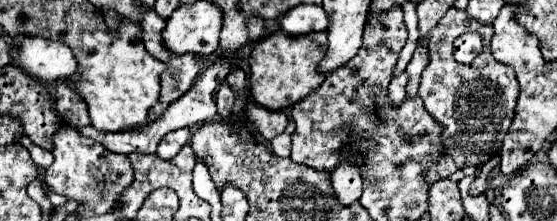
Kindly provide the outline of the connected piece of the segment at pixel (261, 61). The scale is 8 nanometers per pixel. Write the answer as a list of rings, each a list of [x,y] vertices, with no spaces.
[[[326,30],[290,38],[284,32],[274,32],[256,42],[250,54],[250,92],[252,98],[266,110],[286,110],[298,100],[304,100],[318,90],[326,74],[320,72],[320,60],[326,54]]]

